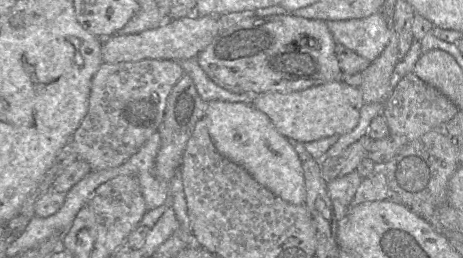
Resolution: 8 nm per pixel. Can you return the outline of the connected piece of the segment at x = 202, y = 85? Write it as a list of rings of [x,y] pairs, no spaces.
[[[196,58],[177,61],[186,75],[194,82],[200,97],[207,103],[214,100],[226,102],[253,103],[260,93],[235,93],[215,84],[198,64]]]

